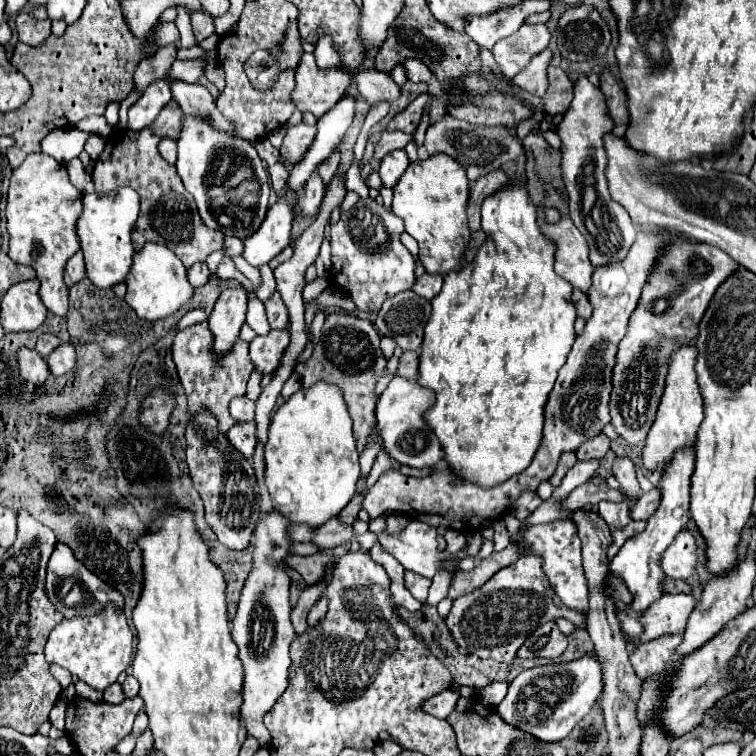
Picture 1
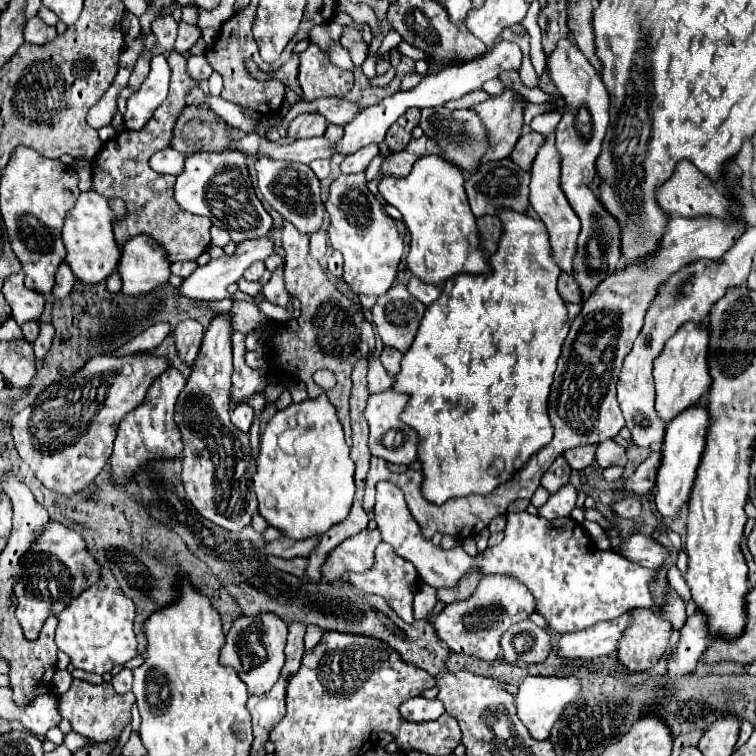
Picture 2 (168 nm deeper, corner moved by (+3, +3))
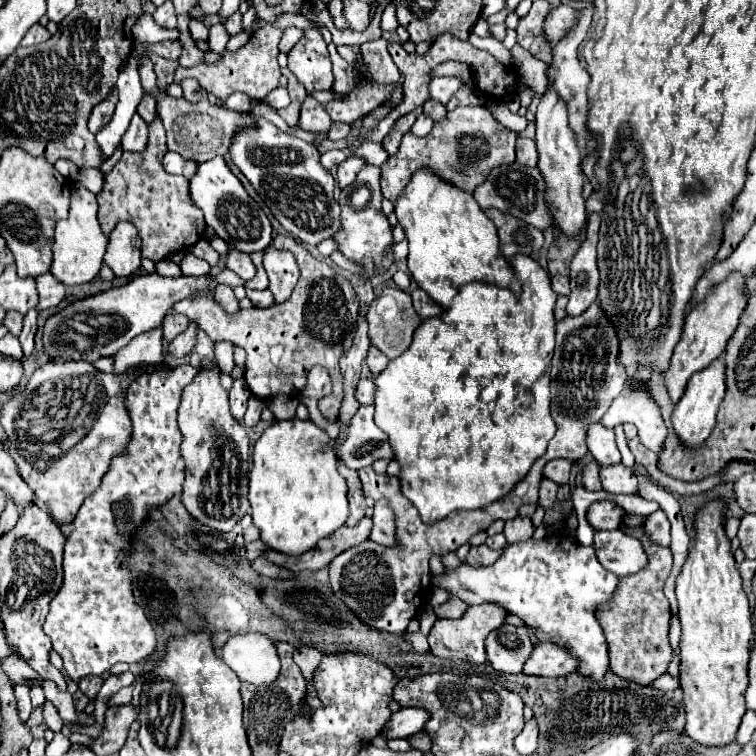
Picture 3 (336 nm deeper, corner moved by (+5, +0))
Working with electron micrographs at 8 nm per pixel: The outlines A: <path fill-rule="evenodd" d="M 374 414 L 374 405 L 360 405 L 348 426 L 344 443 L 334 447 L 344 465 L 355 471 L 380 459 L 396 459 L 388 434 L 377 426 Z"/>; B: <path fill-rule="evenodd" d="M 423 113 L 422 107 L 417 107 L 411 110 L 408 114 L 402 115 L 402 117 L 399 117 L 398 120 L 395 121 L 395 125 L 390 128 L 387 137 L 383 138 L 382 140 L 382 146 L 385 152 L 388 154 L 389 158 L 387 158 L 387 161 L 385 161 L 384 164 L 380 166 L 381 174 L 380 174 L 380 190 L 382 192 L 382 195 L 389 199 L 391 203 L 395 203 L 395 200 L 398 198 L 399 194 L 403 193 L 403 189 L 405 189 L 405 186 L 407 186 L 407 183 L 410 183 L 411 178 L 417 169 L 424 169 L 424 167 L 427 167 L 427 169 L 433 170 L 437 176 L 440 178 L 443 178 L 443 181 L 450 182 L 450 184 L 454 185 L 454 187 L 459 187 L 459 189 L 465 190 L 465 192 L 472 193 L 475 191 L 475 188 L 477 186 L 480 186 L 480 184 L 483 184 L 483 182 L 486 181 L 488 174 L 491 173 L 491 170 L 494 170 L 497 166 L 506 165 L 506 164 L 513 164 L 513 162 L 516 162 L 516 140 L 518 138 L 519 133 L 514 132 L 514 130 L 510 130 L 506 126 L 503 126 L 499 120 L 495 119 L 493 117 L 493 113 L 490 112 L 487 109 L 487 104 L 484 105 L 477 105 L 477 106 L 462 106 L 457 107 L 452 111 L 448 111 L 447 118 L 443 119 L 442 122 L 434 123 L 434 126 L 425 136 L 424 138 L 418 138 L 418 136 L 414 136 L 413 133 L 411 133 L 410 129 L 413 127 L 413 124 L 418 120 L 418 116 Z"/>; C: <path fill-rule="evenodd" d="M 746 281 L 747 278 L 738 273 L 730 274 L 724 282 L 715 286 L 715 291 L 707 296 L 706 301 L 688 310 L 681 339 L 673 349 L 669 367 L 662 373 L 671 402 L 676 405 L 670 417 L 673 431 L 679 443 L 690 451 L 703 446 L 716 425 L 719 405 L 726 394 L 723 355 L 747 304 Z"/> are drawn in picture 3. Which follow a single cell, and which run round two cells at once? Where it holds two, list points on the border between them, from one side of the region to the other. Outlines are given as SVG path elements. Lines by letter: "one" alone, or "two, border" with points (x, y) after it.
A: one
B: two, border (409, 130), (400, 139), (397, 150), (389, 156)
C: two, border (722, 358), (717, 357), (706, 367), (697, 371), (686, 382), (684, 392), (675, 404)

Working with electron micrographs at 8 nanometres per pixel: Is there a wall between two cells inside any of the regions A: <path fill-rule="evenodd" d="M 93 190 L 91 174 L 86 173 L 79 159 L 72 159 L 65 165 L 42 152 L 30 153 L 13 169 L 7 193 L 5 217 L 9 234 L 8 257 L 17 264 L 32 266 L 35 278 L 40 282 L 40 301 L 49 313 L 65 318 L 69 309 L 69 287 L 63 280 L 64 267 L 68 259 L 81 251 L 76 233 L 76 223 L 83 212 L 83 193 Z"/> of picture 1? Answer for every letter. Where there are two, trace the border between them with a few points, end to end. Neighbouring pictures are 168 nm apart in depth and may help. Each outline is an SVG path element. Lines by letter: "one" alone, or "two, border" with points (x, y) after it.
A: two, border (65, 165), (69, 181), (83, 192)

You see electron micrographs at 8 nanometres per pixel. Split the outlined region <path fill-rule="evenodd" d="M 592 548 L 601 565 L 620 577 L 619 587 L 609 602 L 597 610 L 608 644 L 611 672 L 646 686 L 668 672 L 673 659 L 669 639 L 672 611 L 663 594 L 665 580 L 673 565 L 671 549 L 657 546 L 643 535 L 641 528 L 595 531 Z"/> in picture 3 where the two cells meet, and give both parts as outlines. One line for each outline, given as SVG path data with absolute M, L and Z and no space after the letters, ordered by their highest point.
M624 528L624 532L636 536L638 541L643 543L648 563L636 574L620 577L619 587L613 598L598 608L597 619L603 627L608 644L611 672L646 686L668 672L667 668L673 659L669 639L672 611L669 600L663 594L663 586L670 574L673 558L670 548L652 544L643 535L641 528Z
M624 528L595 531L592 548L601 565L619 577L636 574L645 568L648 556L643 543L636 536L626 534Z

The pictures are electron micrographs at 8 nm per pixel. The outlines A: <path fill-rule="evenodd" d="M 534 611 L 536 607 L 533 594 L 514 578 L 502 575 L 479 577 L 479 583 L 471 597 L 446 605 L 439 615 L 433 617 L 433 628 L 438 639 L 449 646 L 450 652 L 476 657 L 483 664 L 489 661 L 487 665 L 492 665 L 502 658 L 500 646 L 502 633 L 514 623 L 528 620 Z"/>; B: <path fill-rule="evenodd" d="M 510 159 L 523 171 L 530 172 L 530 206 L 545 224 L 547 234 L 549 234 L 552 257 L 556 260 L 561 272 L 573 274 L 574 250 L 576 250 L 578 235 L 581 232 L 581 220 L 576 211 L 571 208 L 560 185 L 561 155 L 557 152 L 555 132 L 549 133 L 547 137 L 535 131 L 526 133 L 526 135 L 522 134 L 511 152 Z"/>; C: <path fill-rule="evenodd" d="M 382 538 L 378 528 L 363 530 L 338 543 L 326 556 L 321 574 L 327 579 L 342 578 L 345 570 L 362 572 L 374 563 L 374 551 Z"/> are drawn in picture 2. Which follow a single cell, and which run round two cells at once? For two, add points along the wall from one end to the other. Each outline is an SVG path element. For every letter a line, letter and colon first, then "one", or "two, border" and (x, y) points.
A: one
B: two, border (545, 137), (534, 156), (530, 172)
C: one

